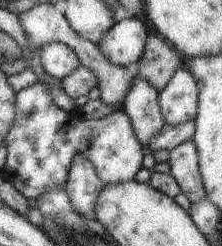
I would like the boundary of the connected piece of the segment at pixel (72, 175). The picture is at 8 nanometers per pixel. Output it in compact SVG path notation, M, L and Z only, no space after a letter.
M83 153L75 155L71 169L66 173L65 185L73 209L83 217L93 219L95 199L103 191L104 183L97 177L95 167Z

